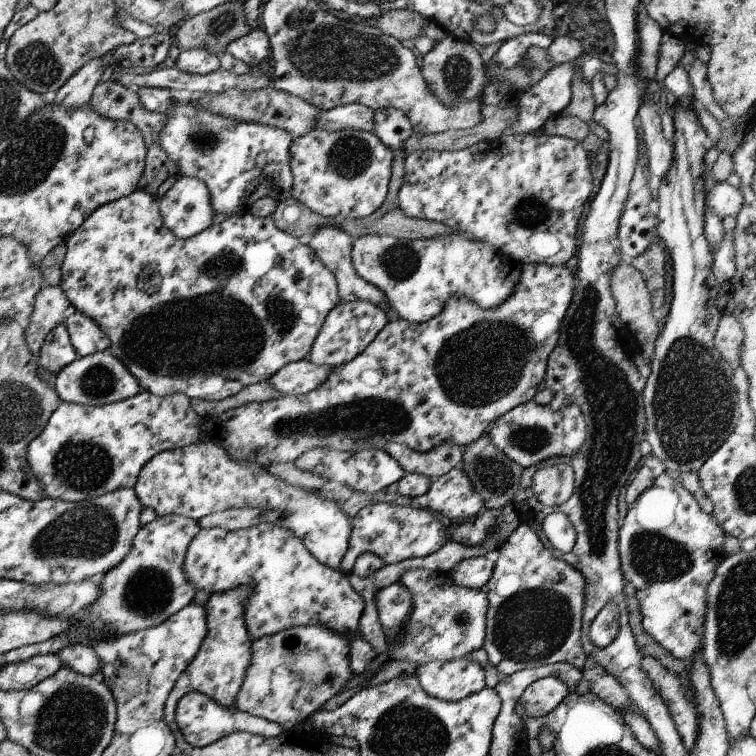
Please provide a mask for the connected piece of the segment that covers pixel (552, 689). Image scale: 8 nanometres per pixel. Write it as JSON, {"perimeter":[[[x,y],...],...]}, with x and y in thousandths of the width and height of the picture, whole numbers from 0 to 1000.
{"perimeter":[[[726,894],[712,898],[690,917],[687,931],[696,946],[704,950],[718,948],[729,943],[754,918],[751,906]]]}

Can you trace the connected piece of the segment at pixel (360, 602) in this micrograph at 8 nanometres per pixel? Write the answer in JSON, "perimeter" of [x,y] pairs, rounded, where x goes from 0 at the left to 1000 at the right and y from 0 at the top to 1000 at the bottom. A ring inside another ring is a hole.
{"perimeter":[[[357,690],[308,702],[291,697],[266,698],[249,724],[242,751],[259,778],[276,780],[278,786],[311,780],[328,771],[337,775],[324,798],[333,847],[386,829],[421,827],[463,841],[460,868],[470,893],[487,890],[500,868],[472,833],[483,803],[481,790],[463,775],[460,761],[418,741],[401,714],[382,698]]]}

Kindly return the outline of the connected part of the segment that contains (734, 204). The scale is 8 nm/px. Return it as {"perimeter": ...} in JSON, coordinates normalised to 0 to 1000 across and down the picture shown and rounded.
{"perimeter":[[[947,242],[940,253],[933,257],[933,272],[940,276],[940,280],[956,290],[959,286],[972,287],[983,274],[983,257],[972,247],[960,242]]]}

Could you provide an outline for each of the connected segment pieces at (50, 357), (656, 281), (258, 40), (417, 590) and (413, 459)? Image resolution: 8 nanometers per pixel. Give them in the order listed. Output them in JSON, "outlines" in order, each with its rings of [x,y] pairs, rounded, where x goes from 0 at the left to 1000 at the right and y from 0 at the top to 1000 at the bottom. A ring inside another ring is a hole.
{"outlines":[[[[79,427],[63,442],[50,468],[50,481],[65,493],[77,495],[99,479],[103,468],[94,454],[89,430]]],[[[866,316],[849,336],[832,343],[832,345],[841,357],[849,361],[852,373],[861,389],[864,410],[872,417],[877,407],[878,394],[881,394],[878,324],[872,316]]],[[[333,38],[325,48],[307,54],[298,66],[332,89],[341,87],[349,79],[352,85],[358,83],[358,54],[349,38]]],[[[569,753],[538,754],[528,767],[544,783],[546,806],[541,819],[530,831],[525,845],[512,843],[512,862],[516,872],[560,880],[569,874],[599,874],[616,870],[620,862],[635,858],[642,845],[646,792],[640,779],[620,779],[595,769],[593,758],[573,757]]],[[[512,585],[507,594],[534,620],[536,626],[556,626],[571,635],[608,616],[612,594],[598,586],[585,586],[565,599],[548,598],[540,589]]]]}

